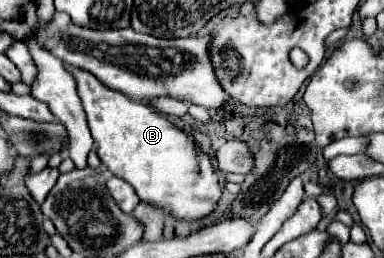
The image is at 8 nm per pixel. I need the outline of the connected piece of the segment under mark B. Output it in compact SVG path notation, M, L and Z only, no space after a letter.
M69 65L65 67L77 79L77 91L83 101L101 163L105 163L113 175L129 181L141 201L161 209L171 209L173 215L183 219L209 215L221 197L221 183L203 151L199 165L199 149L195 147L195 141L175 127L163 113L157 113L119 91L107 89L87 71L77 71Z

